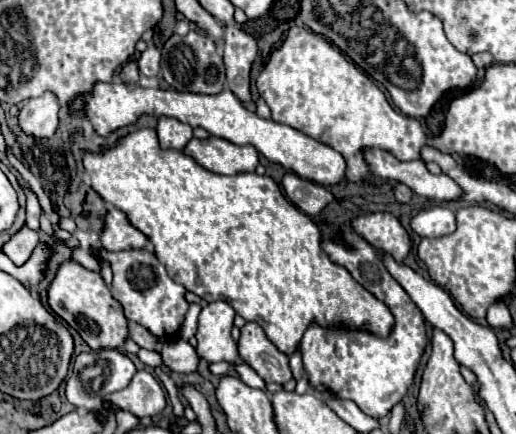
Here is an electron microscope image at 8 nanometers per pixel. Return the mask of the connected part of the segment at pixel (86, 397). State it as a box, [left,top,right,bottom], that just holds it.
[67,349,137,411]

